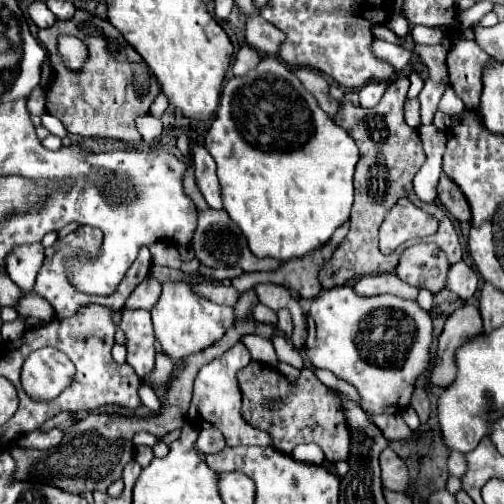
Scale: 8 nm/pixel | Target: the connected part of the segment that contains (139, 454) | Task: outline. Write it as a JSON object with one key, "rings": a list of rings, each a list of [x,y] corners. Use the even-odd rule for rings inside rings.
{"rings":[[[140,445],[140,447],[136,447],[136,453],[134,453],[134,459],[142,465],[142,467],[146,467],[152,459],[154,459],[154,453],[152,453],[152,449],[150,447],[146,447],[146,445]]]}

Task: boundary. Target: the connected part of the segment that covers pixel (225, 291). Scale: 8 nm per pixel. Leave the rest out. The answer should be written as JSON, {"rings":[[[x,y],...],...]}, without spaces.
{"rings":[[[190,283],[190,287],[194,287],[196,291],[200,291],[208,301],[214,301],[218,305],[230,305],[234,307],[240,293],[232,287],[232,285],[200,285],[200,283]]]}

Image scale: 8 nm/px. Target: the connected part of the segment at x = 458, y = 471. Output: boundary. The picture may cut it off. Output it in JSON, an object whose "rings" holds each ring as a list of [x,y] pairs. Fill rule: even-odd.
{"rings":[[[450,451],[448,453],[448,471],[450,471],[450,475],[456,475],[456,477],[464,475],[466,459],[464,459],[462,453],[458,453],[458,451]]]}

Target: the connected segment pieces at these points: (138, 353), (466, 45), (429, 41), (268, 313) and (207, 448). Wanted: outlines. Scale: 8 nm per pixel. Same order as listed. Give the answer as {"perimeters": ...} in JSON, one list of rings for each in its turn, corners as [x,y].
{"perimeters":[[[[122,309],[120,329],[128,339],[128,363],[134,367],[138,377],[148,375],[154,369],[156,357],[156,339],[152,333],[150,311],[146,309]]],[[[456,39],[454,47],[448,53],[446,65],[450,71],[450,85],[464,101],[466,109],[478,111],[480,107],[482,73],[488,61],[490,55],[486,51],[480,51],[480,47],[468,39]]],[[[412,27],[412,39],[416,45],[438,45],[442,43],[446,37],[444,29],[436,29],[436,27]]],[[[258,303],[256,307],[254,307],[254,319],[256,321],[260,321],[260,323],[272,323],[272,325],[276,325],[276,311],[272,311],[272,309],[268,309],[266,305],[262,305],[262,303]]],[[[210,427],[200,431],[200,439],[198,439],[198,449],[202,453],[218,453],[226,447],[226,441],[222,437],[222,433],[218,433],[218,429]]]]}

